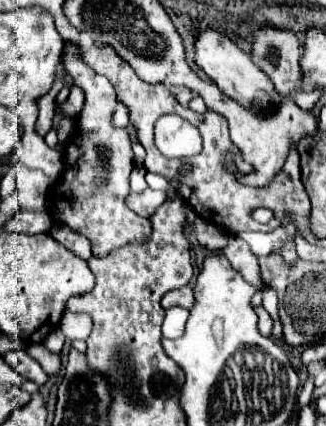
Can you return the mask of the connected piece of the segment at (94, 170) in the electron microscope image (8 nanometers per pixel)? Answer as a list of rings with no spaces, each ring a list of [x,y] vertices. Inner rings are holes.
[[[66,43],[62,55],[74,83],[84,89],[85,103],[76,119],[74,137],[64,147],[66,175],[72,175],[72,179],[66,201],[68,207],[62,209],[60,221],[74,233],[84,235],[92,243],[94,255],[108,255],[112,247],[120,247],[132,239],[146,239],[150,233],[150,219],[144,219],[126,207],[134,153],[126,129],[114,129],[110,125],[110,117],[118,104],[112,83],[80,61],[80,49],[74,43]]]

